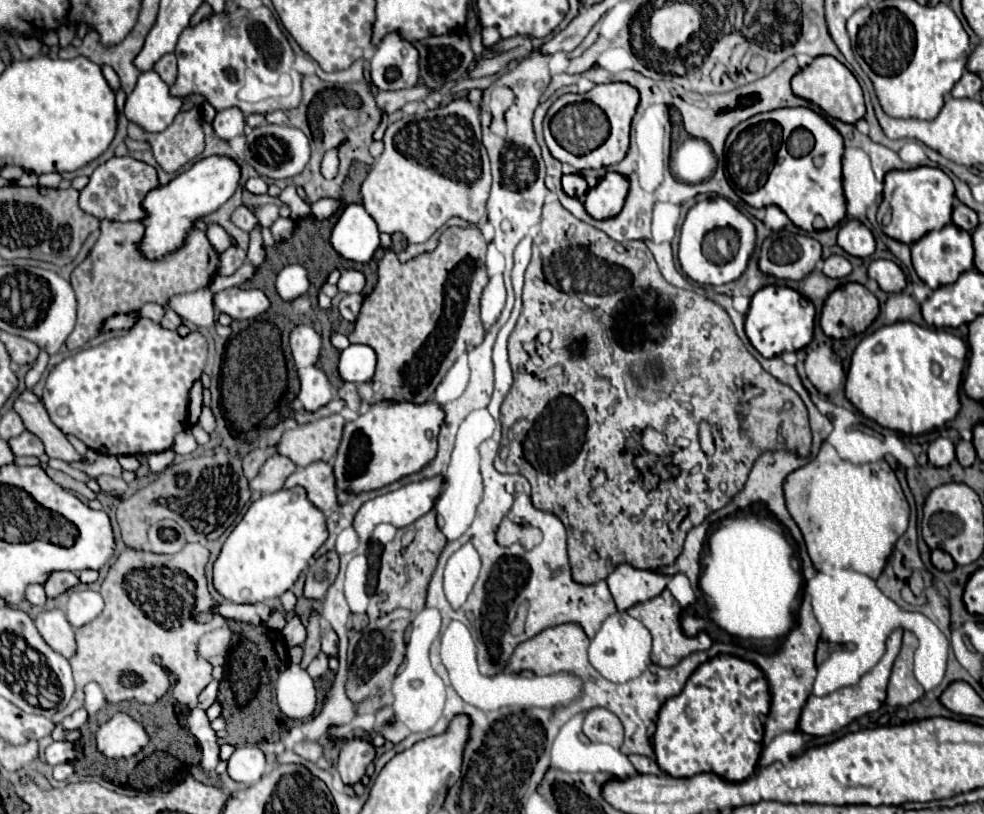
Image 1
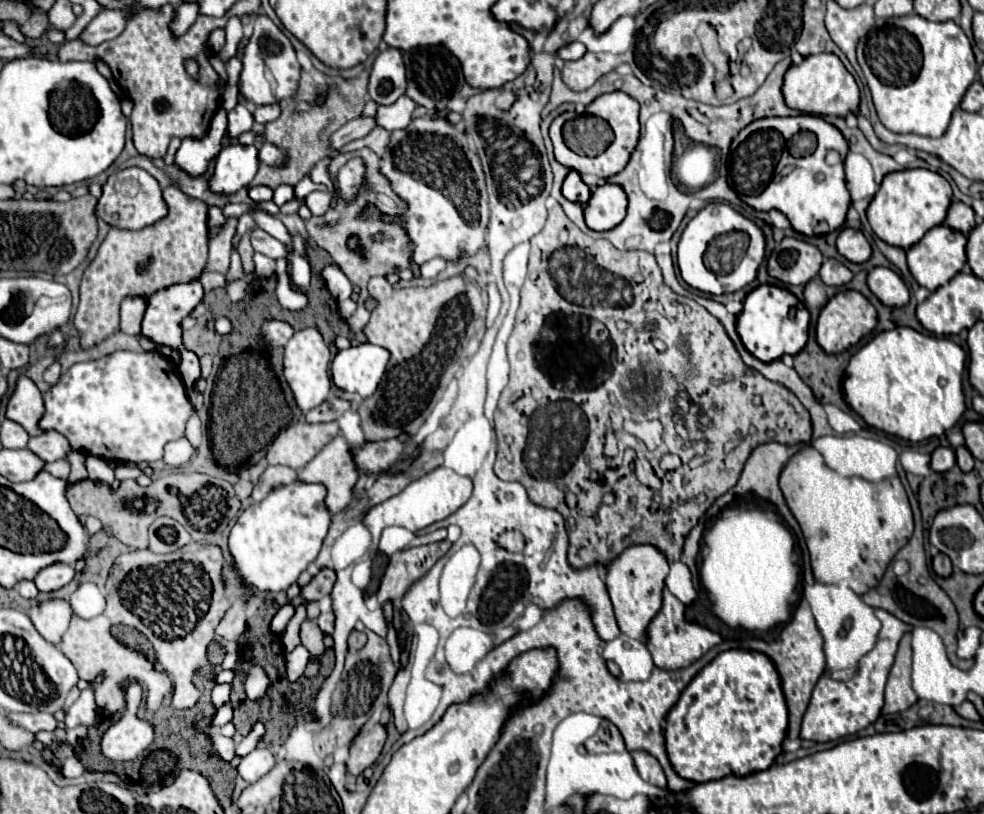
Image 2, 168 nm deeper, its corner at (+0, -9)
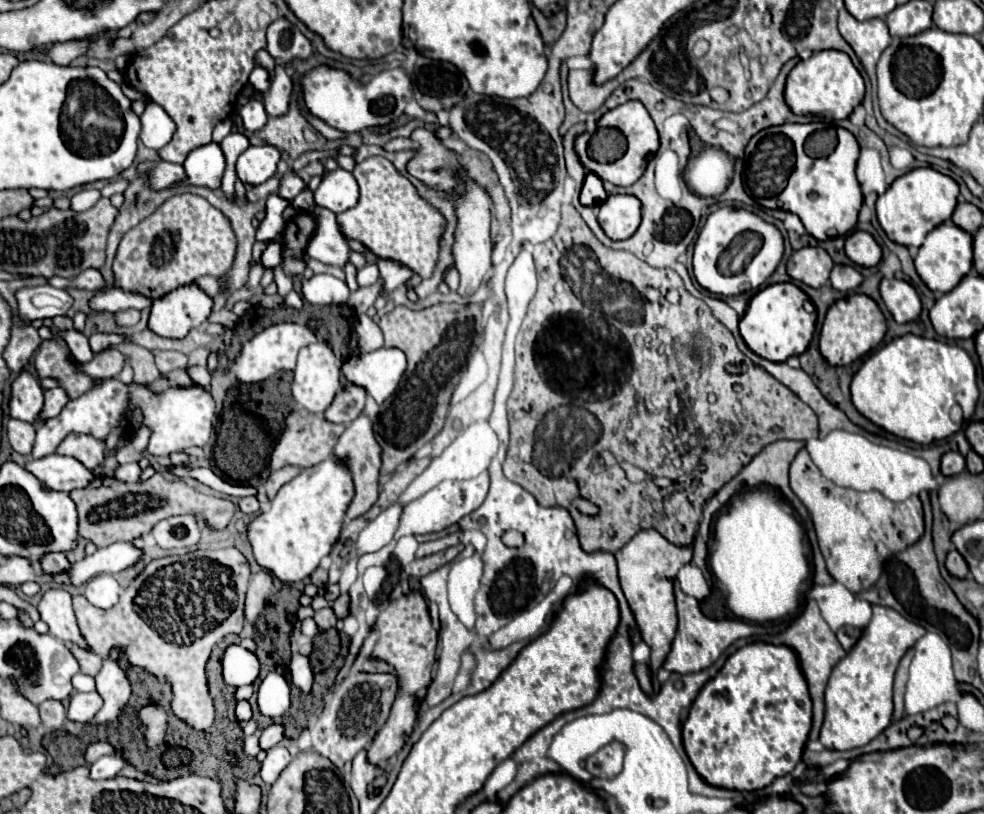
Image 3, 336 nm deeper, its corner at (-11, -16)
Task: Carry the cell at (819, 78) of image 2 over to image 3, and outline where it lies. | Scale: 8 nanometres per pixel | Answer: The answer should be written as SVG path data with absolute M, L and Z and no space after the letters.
M820 50L808 60L800 60L786 78L786 104L798 116L824 116L828 122L844 120L864 98L864 80L850 56L840 50Z

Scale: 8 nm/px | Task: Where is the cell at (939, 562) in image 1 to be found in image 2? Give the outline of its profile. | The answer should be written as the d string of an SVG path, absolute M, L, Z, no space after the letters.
M943 553L933 557L933 571L937 575L941 575L941 577L949 577L951 575L951 561L949 561L949 557L945 557Z

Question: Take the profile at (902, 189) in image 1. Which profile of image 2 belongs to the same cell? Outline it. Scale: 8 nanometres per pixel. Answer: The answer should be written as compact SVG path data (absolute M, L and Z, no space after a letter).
M905 169L889 173L883 179L877 195L867 209L867 219L879 239L893 247L909 249L911 245L917 245L929 229L945 223L949 205L951 185L947 179L929 169Z

